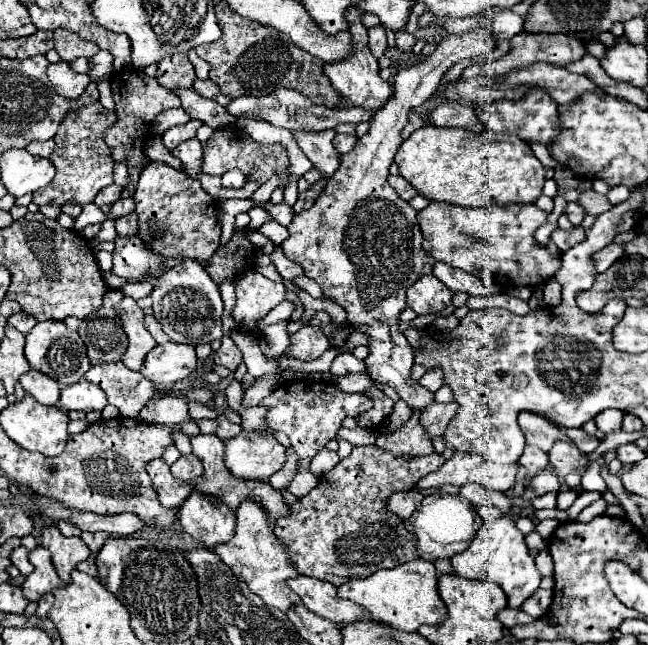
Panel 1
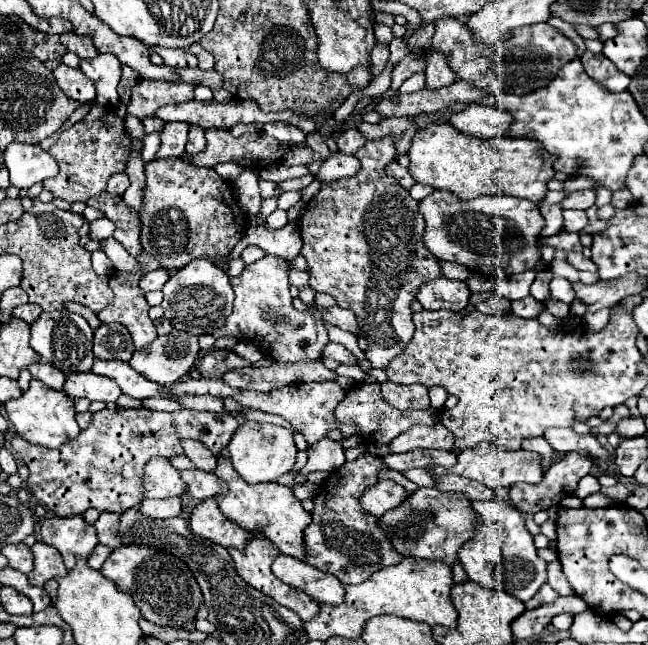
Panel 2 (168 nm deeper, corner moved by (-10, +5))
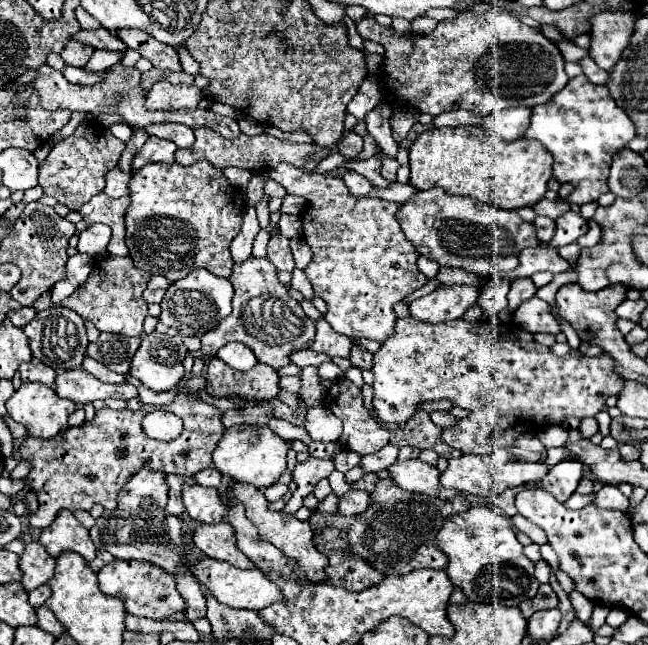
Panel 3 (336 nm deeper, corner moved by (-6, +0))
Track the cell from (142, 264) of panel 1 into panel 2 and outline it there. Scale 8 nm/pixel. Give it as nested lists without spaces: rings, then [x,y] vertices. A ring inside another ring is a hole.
[[[107,192],[93,196],[91,200],[87,200],[89,206],[105,212],[105,216],[117,226],[113,238],[123,244],[123,248],[131,254],[131,256],[139,256],[143,254],[141,242],[139,242],[139,230],[141,230],[141,222],[139,222],[139,214],[129,210],[123,202],[121,196],[111,196]]]

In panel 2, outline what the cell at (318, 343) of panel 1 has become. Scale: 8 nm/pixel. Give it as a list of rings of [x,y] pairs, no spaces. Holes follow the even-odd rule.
[[[265,256],[259,262],[245,266],[241,276],[231,280],[235,290],[233,312],[227,318],[227,324],[215,330],[213,336],[235,336],[237,340],[253,340],[265,350],[265,354],[279,362],[319,360],[323,346],[329,344],[327,330],[319,324],[319,320],[311,318],[309,312],[299,312],[291,306],[287,264],[287,260]]]

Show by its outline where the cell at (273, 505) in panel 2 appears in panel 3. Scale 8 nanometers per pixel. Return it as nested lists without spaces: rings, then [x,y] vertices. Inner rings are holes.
[[[235,483],[229,487],[235,495],[235,499],[239,503],[245,505],[245,515],[247,519],[259,529],[259,535],[265,539],[265,541],[271,541],[283,555],[287,555],[287,559],[293,559],[299,567],[299,575],[303,575],[307,581],[313,581],[313,583],[319,583],[319,581],[325,581],[327,579],[327,573],[325,573],[325,567],[329,563],[329,559],[315,547],[313,543],[313,529],[309,523],[303,523],[299,519],[295,519],[293,515],[283,515],[283,513],[277,513],[277,511],[269,511],[267,509],[267,499],[263,495],[261,489],[253,489],[251,485],[243,485],[243,483]]]

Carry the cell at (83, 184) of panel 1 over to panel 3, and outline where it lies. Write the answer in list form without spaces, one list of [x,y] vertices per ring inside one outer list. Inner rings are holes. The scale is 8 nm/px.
[[[89,123],[79,125],[73,135],[57,143],[49,157],[39,165],[39,185],[45,195],[55,197],[61,205],[67,205],[71,211],[79,211],[93,195],[105,189],[105,173],[119,163],[119,155],[123,153],[125,143],[115,139],[103,125]]]

